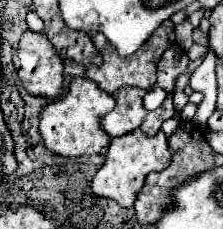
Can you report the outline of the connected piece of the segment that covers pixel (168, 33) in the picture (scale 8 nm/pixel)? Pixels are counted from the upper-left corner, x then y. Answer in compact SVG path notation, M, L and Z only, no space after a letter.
M166 20L166 22L144 42L144 46L142 46L136 54L132 54L132 56L128 56L128 58L120 58L120 56L116 54L116 50L112 48L112 44L100 40L100 34L96 34L92 40L94 40L94 46L98 48L98 52L102 54L104 64L100 64L100 66L90 66L90 68L86 70L86 78L90 78L92 82L96 82L96 84L98 84L104 92L108 92L108 94L116 94L120 86L136 86L136 88L150 90L150 88L156 84L156 64L158 64L158 60L162 58L164 50L168 50L168 48L174 44L174 24L172 24L170 20Z

